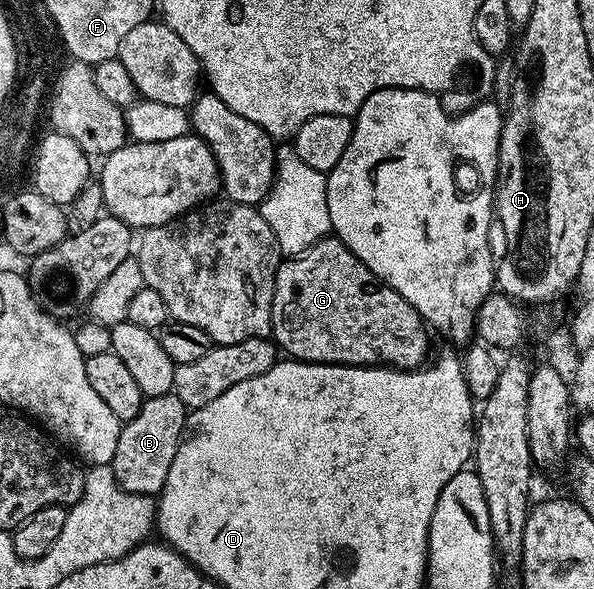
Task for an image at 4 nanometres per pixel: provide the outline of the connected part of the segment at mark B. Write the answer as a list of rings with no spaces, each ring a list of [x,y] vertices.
[[[174,393],[145,398],[142,409],[138,409],[138,417],[121,426],[118,449],[114,449],[110,464],[122,489],[130,493],[159,496],[166,485],[166,473],[170,473],[170,465],[174,465],[174,453],[178,453],[180,448],[189,414],[189,408]]]

